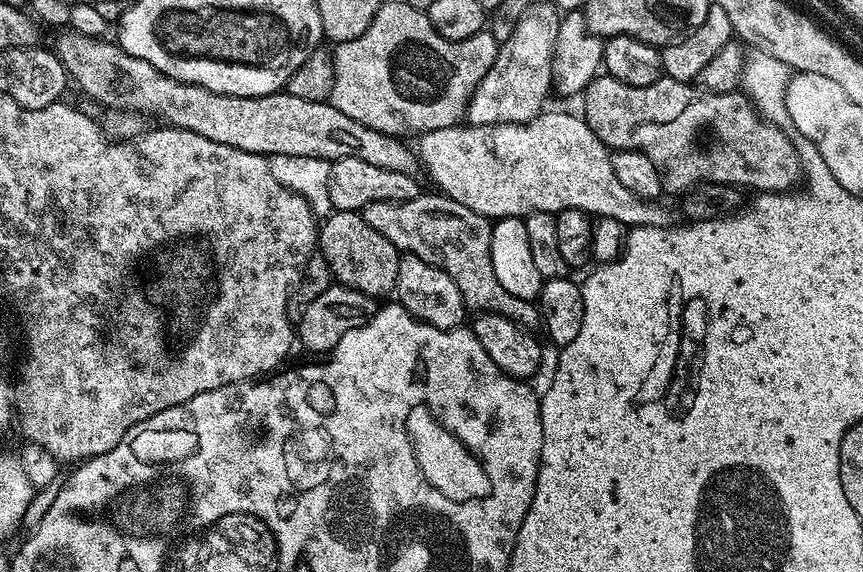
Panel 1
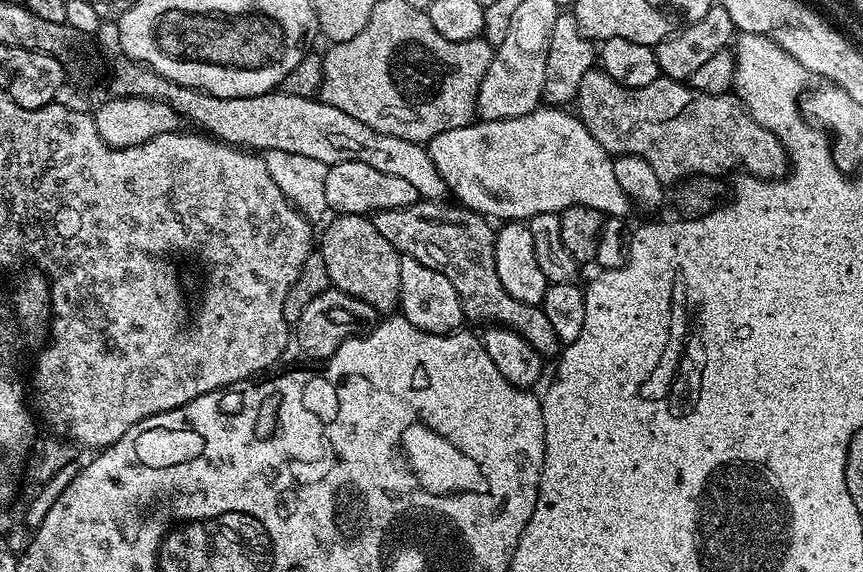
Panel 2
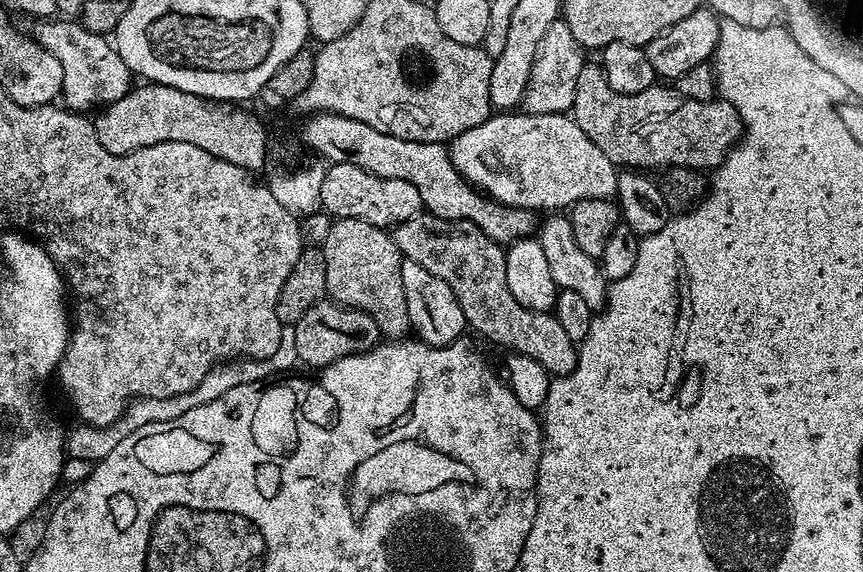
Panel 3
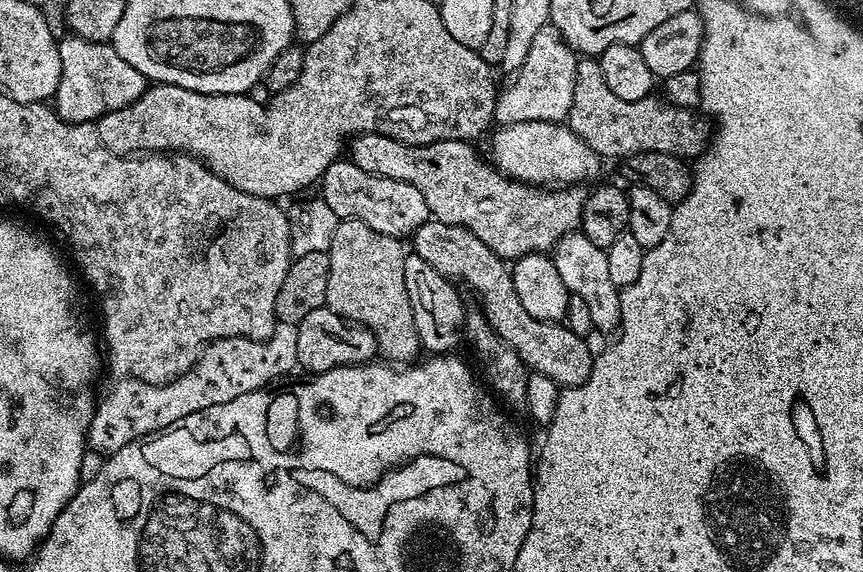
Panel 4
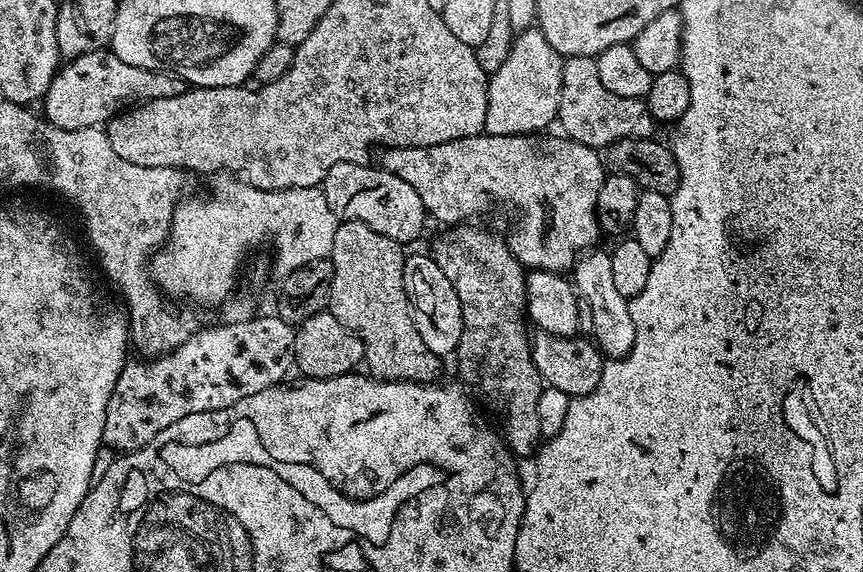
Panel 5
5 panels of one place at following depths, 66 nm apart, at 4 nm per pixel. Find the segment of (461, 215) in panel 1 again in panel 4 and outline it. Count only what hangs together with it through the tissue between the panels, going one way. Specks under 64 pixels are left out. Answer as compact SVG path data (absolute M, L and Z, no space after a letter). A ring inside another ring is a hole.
M429 218L418 231L412 233L410 243L412 243L411 251L418 258L430 262L430 266L434 266L434 270L438 270L438 274L442 274L451 281L464 280L465 286L480 299L479 311L483 312L485 318L488 319L490 326L498 334L498 338L504 340L517 352L526 369L538 374L546 374L546 378L550 378L561 388L573 388L586 382L586 378L590 376L594 359L593 349L588 349L589 341L585 337L571 332L567 324L563 322L530 318L530 314L526 314L526 310L522 307L522 302L514 290L509 265L498 254L494 254L494 250L490 250L490 246L486 246L486 242L482 242L482 238L478 238L462 226L443 224L440 220Z

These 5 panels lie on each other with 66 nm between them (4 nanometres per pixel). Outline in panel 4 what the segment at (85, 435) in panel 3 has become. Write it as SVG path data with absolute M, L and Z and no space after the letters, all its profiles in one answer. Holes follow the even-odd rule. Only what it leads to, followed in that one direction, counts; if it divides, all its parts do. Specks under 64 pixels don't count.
M278 322L271 338L264 340L224 336L209 343L200 353L195 366L170 383L144 383L132 377L119 379L112 393L99 403L92 416L87 445L101 454L117 452L132 441L141 441L169 428L186 418L186 414L198 414L198 410L206 410L206 406L222 406L222 402L230 402L238 398L238 394L253 393L267 387L296 367L295 324Z

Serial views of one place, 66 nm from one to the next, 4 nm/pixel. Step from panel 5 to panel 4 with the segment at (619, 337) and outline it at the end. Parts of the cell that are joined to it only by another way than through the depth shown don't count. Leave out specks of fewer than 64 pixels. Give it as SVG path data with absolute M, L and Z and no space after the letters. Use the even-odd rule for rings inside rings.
M577 230L567 232L560 238L550 253L554 266L558 266L558 275L566 282L571 295L582 298L590 310L590 322L593 329L599 332L615 333L620 326L620 293L621 289L610 282L610 270L606 263L606 251L594 246L590 238Z

